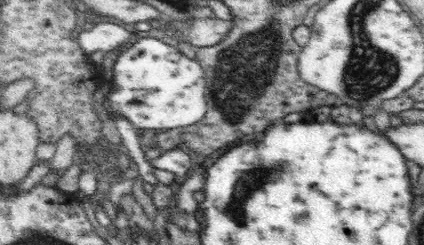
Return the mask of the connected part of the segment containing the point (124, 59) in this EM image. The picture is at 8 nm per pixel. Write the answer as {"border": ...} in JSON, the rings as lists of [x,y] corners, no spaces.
{"border":[[[152,34],[133,37],[122,49],[113,65],[110,89],[105,97],[110,103],[110,117],[124,116],[144,131],[190,127],[203,120],[207,112],[206,75],[200,63]]]}

